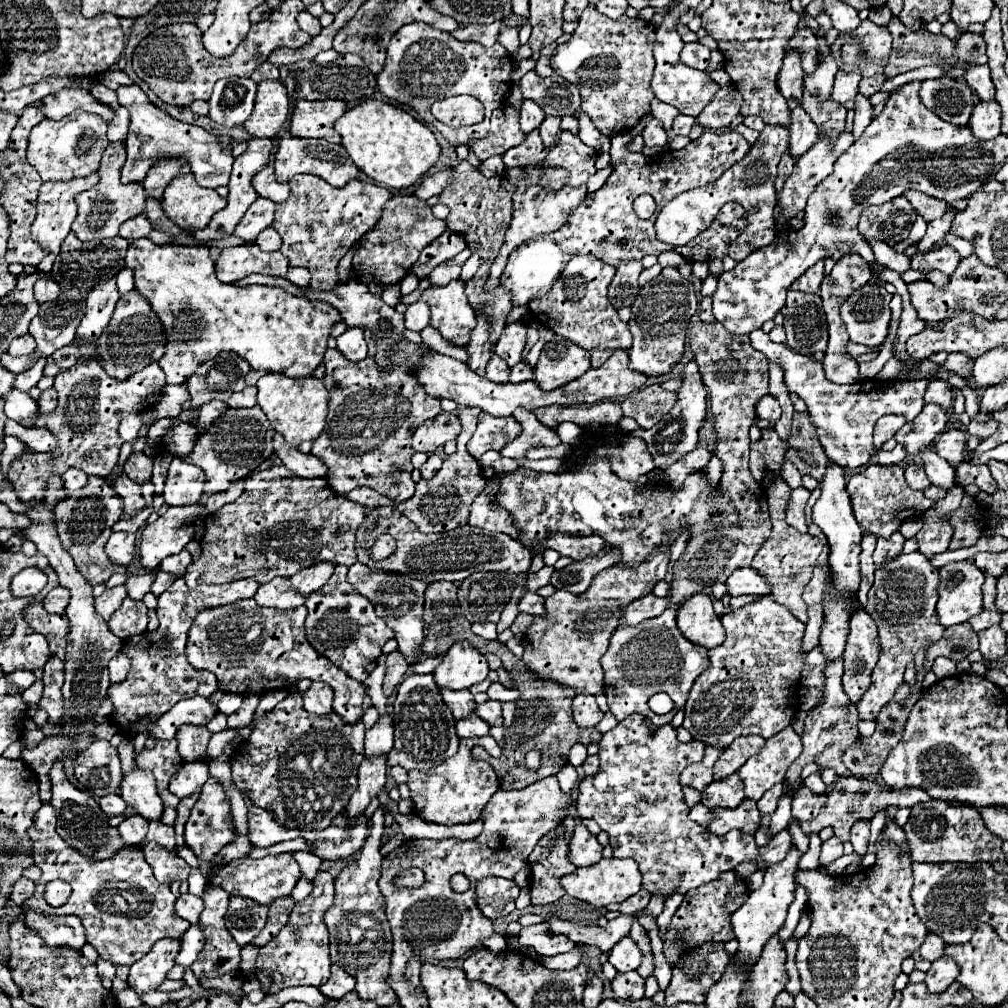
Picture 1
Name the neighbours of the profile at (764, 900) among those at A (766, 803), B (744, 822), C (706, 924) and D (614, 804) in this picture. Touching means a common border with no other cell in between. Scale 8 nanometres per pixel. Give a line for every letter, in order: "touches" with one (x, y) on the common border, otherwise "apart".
A: apart
B: apart
C: touches (733, 912)
D: touches (784, 857)

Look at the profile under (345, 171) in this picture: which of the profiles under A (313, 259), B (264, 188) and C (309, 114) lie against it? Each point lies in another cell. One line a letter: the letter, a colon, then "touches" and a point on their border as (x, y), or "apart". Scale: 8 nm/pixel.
A: touches (323, 179)
B: touches (276, 175)
C: touches (311, 137)

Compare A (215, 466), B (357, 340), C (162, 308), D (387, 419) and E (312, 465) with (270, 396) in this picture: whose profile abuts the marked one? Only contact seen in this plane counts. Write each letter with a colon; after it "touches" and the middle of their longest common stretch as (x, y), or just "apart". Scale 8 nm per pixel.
A: touches (267, 418)
B: apart
C: touches (288, 376)
D: touches (327, 408)
E: touches (285, 440)

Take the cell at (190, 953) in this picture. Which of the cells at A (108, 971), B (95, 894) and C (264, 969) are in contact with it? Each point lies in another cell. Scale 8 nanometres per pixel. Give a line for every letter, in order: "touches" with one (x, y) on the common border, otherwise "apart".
A: apart
B: touches (185, 930)
C: apart

